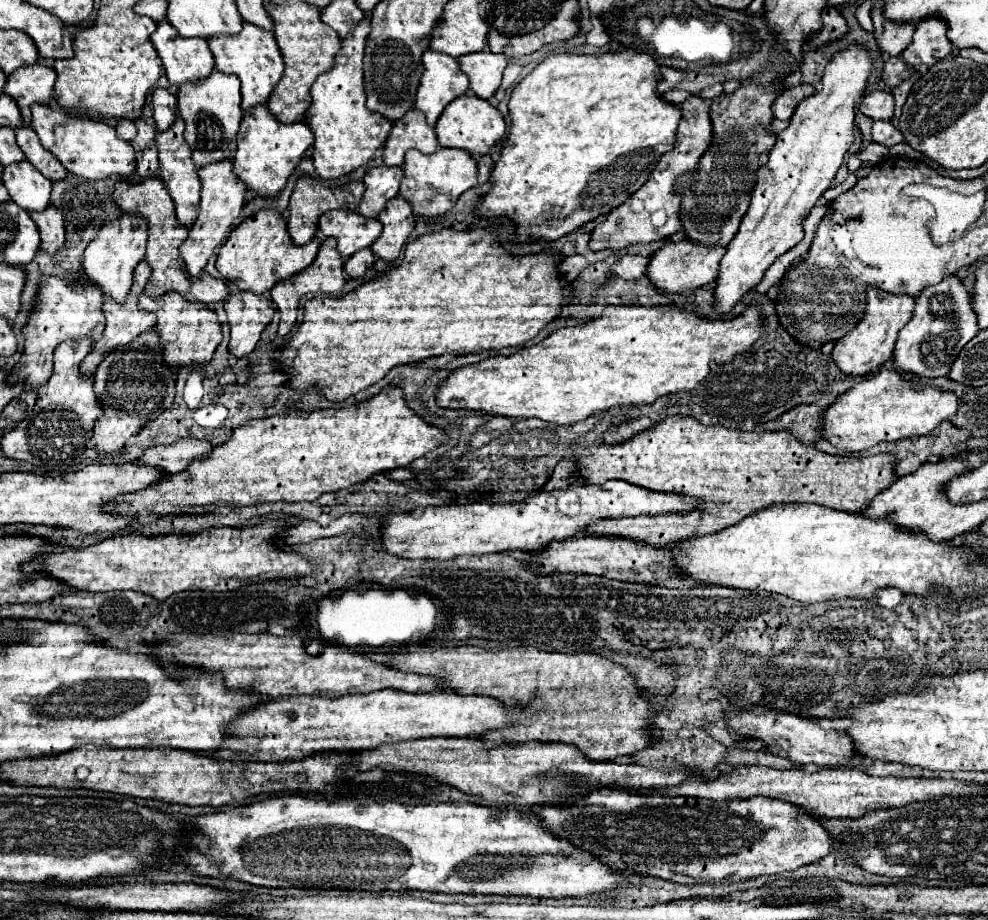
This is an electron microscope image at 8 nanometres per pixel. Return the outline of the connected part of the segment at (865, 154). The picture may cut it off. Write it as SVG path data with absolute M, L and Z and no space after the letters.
M874 142L874 144L870 144L868 148L864 148L862 152L858 152L858 158L860 158L862 162L878 164L878 162L882 162L884 158L888 158L888 146Z

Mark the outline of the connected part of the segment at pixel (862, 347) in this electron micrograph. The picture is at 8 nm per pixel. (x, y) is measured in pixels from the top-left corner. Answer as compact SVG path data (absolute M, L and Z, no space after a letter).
M868 286L866 310L864 310L862 320L852 328L852 332L848 332L842 340L838 340L832 350L832 358L836 360L840 370L854 376L876 372L888 358L892 358L898 332L912 318L914 306L916 306L916 300L912 296L892 296L884 290Z

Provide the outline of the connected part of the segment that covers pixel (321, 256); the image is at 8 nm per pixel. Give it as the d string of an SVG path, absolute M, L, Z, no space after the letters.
M326 238L324 244L320 246L314 262L300 274L296 276L290 276L288 280L282 280L280 284L276 284L272 290L270 290L270 296L272 296L272 302L276 304L278 312L280 312L280 328L278 328L278 334L280 336L286 336L290 332L290 328L296 324L296 314L298 314L298 298L306 296L306 294L338 294L342 290L342 286L346 284L346 278L344 278L344 258L336 252L336 240L332 238Z

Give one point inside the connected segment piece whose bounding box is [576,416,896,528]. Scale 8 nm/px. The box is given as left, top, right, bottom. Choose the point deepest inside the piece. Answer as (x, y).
(713, 463)

